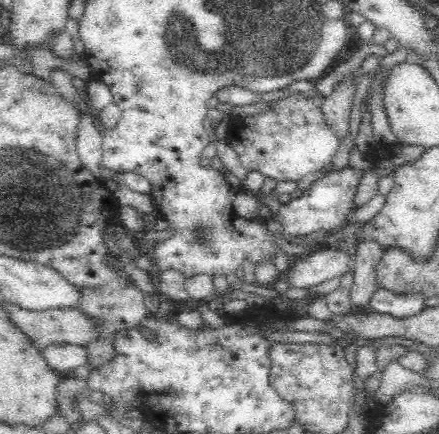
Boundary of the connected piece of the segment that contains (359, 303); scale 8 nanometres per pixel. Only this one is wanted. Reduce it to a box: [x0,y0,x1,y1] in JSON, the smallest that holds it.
[350,240,384,312]

